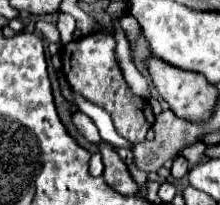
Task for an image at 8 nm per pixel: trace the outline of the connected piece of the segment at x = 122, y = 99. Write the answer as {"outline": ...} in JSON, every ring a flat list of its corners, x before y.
{"outline":[[94,32,88,36,80,36,66,46,62,46,60,58,62,58,62,72,74,92,84,96,88,102,102,106,110,116,116,126,116,132,126,138,128,142,140,142,146,138,146,132,154,124,154,112,148,108,148,102,144,98,138,98,132,94,128,88,118,62,116,62,116,40,112,34,104,32]]}

